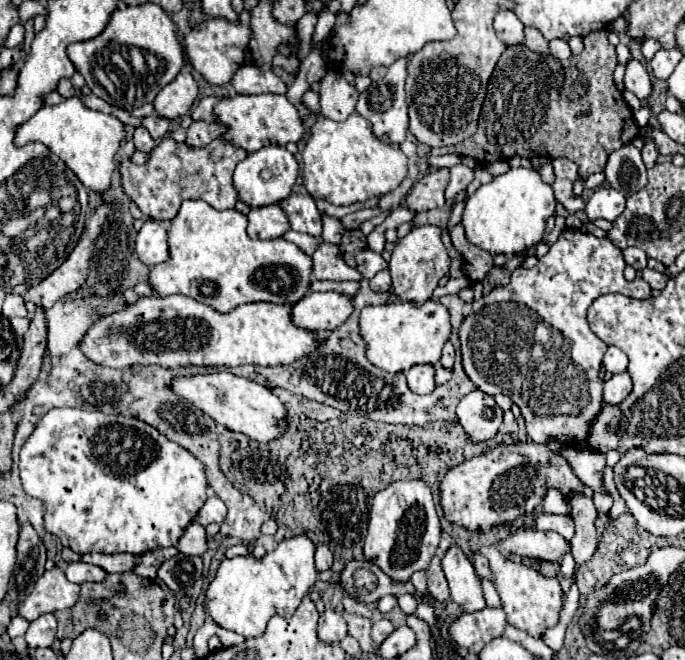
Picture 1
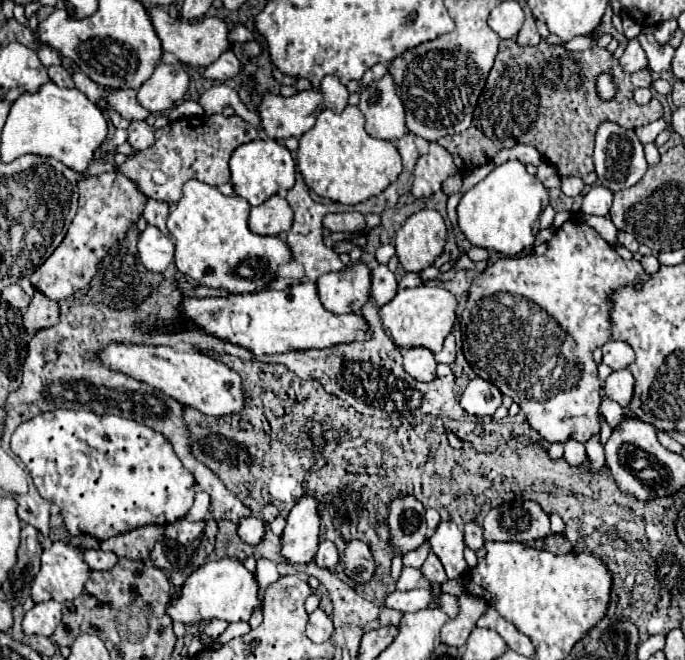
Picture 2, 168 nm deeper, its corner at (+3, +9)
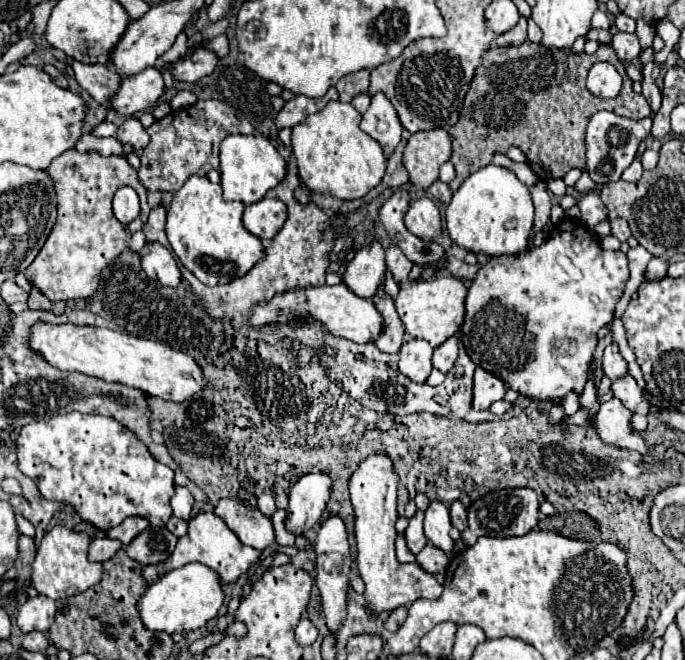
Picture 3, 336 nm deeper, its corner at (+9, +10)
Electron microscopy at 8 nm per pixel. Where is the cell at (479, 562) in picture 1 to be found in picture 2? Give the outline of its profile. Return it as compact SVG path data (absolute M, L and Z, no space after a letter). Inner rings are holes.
M467 523L465 525L465 545L471 549L471 551L479 551L483 547L485 539L483 539L483 531L477 523Z

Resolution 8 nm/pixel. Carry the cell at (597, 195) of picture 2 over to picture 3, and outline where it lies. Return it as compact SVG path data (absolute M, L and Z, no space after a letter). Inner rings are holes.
M597 192L583 194L581 200L577 202L577 206L581 208L581 222L585 222L589 230L593 230L599 222L607 220L607 208L601 202L601 198L599 198Z

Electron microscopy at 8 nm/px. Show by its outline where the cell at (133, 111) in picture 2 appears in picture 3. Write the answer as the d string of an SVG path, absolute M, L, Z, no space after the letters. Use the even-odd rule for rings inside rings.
M65 56L63 62L73 68L79 86L81 86L83 90L87 90L101 106L109 108L109 98L111 98L111 96L119 90L119 86L121 86L121 80L119 80L117 72L111 70L111 68L107 68L107 66L95 66L95 64L75 62L75 60L69 58L69 56Z

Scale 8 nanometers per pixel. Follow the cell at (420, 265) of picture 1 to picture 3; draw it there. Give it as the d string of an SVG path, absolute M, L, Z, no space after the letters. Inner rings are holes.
M419 198L411 202L405 214L405 226L421 240L435 240L441 234L441 214L431 198Z

